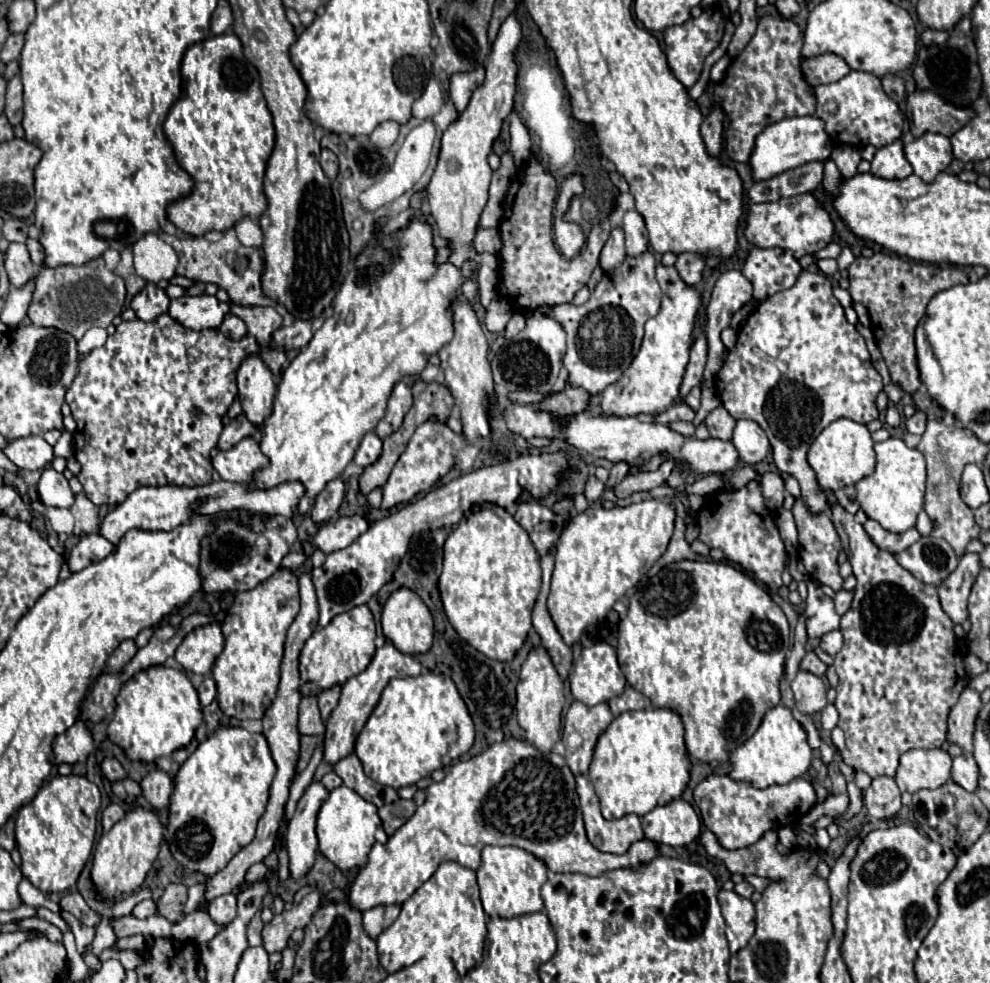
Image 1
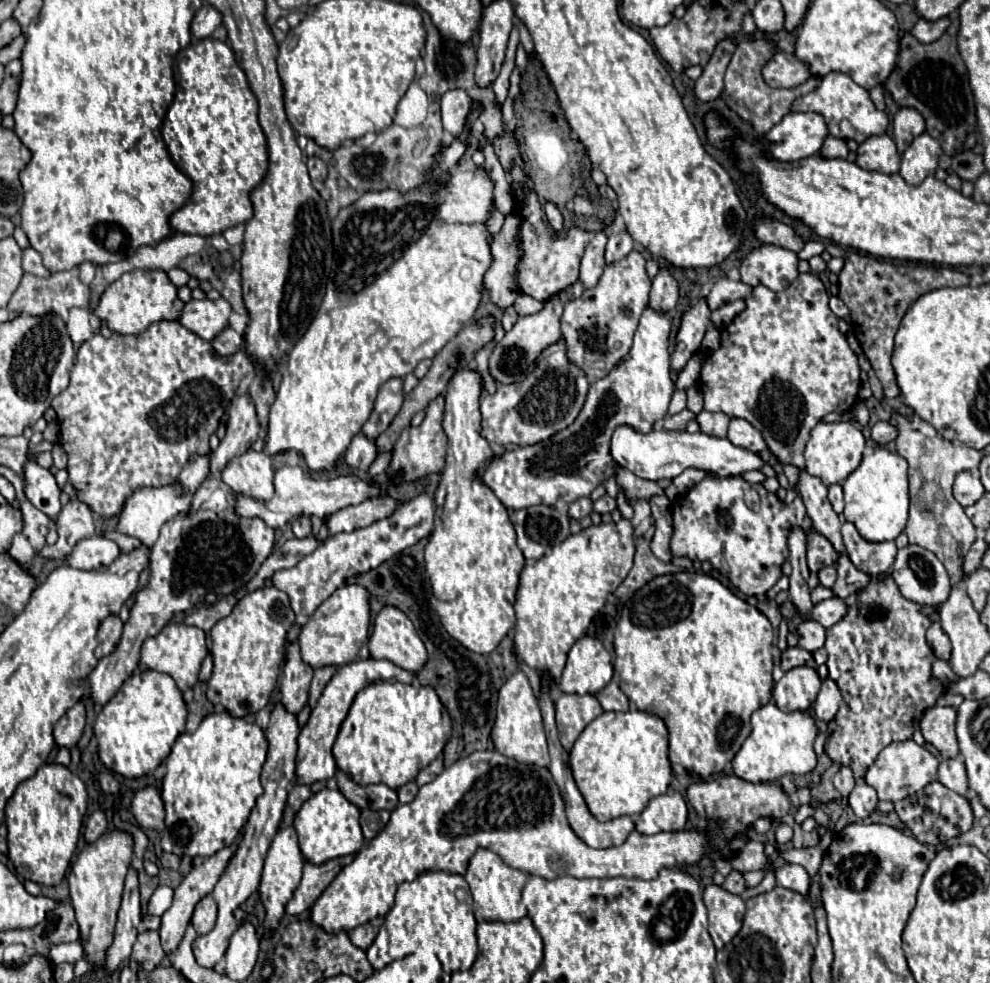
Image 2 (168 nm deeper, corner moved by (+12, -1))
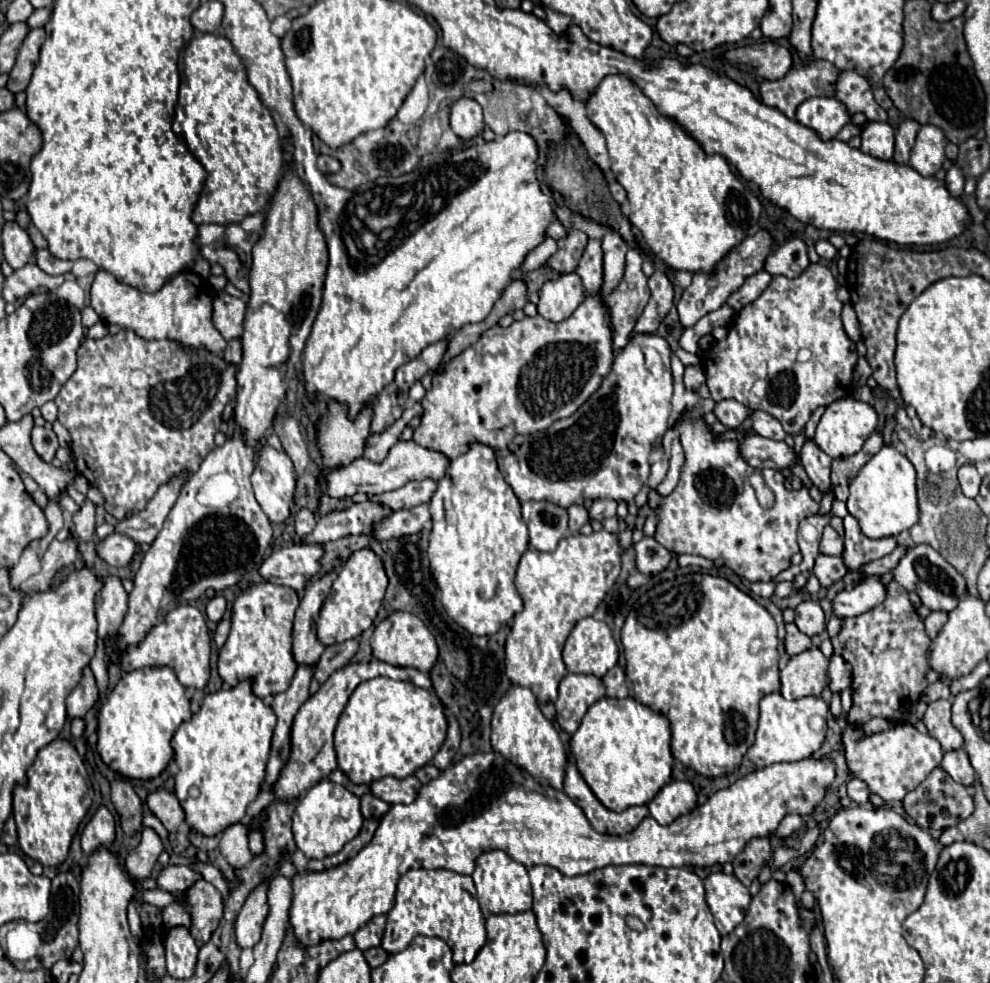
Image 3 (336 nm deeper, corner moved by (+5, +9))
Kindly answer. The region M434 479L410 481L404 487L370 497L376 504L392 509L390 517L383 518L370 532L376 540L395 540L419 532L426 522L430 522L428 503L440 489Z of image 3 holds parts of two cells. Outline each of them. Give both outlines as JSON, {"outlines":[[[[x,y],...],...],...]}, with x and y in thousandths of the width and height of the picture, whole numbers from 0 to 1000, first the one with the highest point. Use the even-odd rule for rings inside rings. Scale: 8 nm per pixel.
{"outlines":[[[[438,487],[414,489],[408,495],[374,506],[380,513],[391,514],[396,520],[416,518],[427,512],[433,512],[437,503],[444,497],[444,491]]],[[[432,512],[421,514],[416,518],[396,520],[394,526],[387,527],[374,541],[380,549],[399,549],[423,541],[430,531],[434,531]]]]}

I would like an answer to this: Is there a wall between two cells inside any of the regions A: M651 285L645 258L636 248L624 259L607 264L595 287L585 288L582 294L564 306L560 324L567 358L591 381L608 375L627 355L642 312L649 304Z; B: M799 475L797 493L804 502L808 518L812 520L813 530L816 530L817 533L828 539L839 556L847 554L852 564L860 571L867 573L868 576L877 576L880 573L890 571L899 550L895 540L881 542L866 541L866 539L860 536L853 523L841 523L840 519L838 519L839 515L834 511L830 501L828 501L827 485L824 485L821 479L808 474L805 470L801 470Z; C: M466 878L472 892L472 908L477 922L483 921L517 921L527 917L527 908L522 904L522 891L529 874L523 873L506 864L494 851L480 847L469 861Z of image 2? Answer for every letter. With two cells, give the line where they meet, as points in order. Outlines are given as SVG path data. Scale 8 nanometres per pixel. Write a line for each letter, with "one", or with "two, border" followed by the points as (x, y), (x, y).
A: one
B: two, border (843, 523), (840, 527), (840, 534), (847, 553)
C: one

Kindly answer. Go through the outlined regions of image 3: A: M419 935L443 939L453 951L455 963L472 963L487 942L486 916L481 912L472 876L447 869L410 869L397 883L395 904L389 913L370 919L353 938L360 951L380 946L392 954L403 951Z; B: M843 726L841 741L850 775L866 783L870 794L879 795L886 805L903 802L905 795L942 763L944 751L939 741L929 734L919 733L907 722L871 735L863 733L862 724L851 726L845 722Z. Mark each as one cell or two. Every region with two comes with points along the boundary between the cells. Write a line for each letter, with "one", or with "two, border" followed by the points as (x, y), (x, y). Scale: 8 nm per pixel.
A: two, border (386, 916), (383, 931), (380, 946)
B: one

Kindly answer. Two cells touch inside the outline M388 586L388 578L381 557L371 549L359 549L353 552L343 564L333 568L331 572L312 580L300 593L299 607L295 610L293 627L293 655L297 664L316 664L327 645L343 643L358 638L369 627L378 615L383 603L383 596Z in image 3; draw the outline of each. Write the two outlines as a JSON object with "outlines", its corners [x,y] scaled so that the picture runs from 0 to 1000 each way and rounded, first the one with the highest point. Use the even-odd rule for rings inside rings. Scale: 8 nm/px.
{"outlines":[[[[363,558],[343,575],[340,588],[335,593],[335,601],[327,612],[320,631],[322,652],[330,656],[346,654],[362,649],[382,626],[387,606],[392,596],[392,588],[385,567],[375,558]]],[[[343,575],[323,589],[315,590],[303,603],[302,617],[298,621],[295,653],[300,675],[319,675],[328,661],[329,656],[322,652],[320,646],[320,631],[342,580]]]]}

